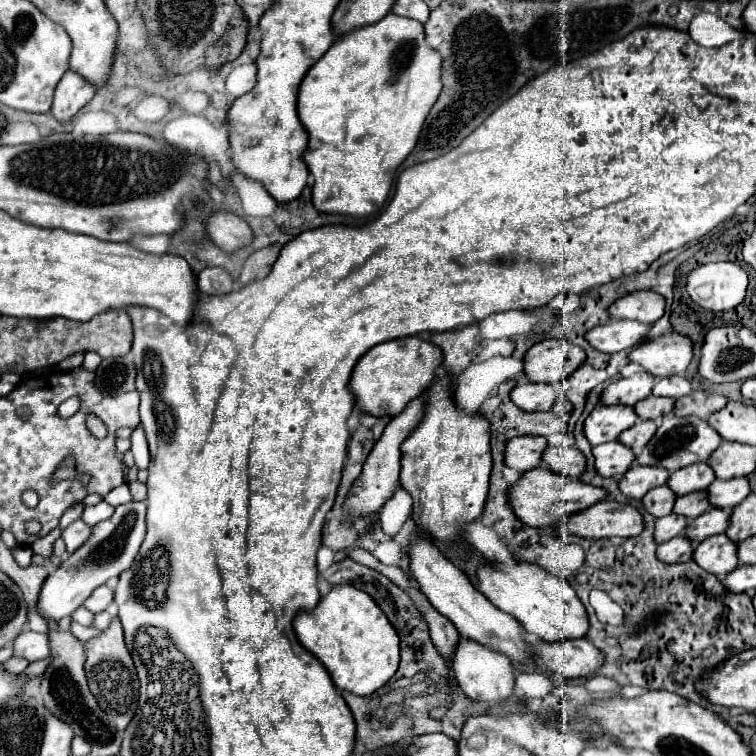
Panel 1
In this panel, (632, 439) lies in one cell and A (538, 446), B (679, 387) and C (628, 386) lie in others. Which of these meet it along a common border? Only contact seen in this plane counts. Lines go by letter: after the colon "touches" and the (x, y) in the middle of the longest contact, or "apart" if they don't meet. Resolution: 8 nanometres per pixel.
A: apart
B: apart
C: apart

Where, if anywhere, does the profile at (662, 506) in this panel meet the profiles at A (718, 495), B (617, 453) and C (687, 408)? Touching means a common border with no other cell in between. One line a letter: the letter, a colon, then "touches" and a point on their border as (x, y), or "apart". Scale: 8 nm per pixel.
A: apart
B: apart
C: apart

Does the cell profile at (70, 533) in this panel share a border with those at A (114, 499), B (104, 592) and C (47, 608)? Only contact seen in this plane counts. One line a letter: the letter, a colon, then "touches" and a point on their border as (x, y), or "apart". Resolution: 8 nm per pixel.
A: apart
B: apart
C: touches (84, 542)

